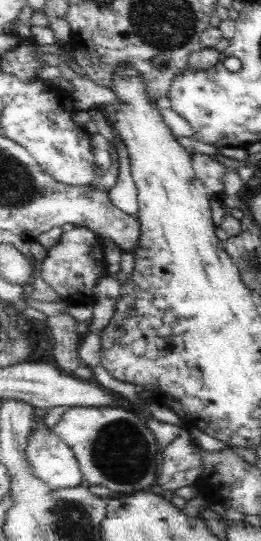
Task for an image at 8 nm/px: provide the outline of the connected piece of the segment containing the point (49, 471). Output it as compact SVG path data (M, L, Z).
M45 424L32 429L26 449L32 473L53 490L79 486L83 475L72 449Z

